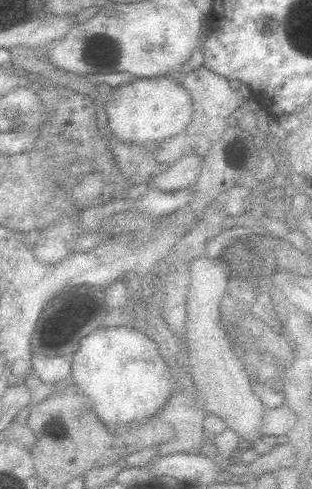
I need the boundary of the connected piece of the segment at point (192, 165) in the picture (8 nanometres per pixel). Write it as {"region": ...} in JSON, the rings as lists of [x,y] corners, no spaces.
{"region":[[[188,153],[182,157],[182,161],[174,163],[174,167],[166,169],[164,175],[154,177],[148,183],[136,185],[132,189],[162,189],[162,191],[176,191],[176,189],[186,189],[196,183],[196,177],[200,175],[202,167],[202,157],[196,153]]]}

